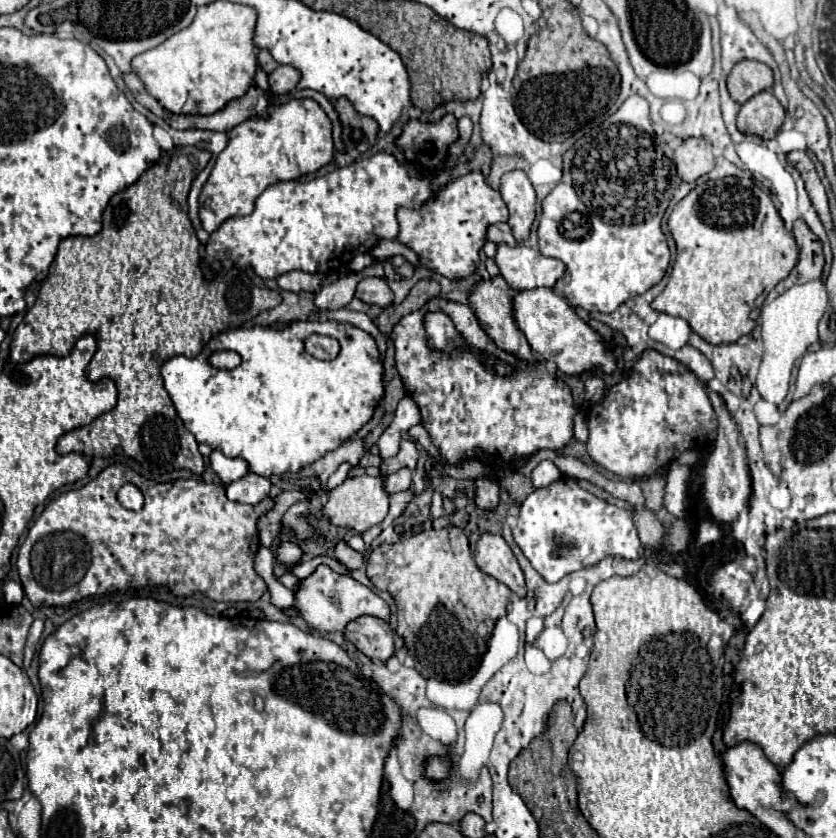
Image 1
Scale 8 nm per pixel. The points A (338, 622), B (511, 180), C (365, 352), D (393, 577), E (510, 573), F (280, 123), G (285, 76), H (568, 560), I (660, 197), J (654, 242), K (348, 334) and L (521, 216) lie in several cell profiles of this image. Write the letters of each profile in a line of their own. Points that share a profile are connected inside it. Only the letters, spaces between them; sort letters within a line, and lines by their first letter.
A
B L
C K
D
E
F
G
H
I J

